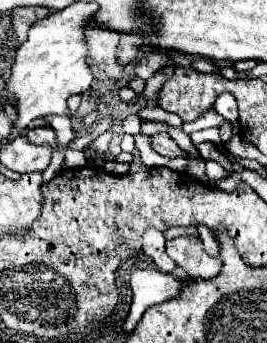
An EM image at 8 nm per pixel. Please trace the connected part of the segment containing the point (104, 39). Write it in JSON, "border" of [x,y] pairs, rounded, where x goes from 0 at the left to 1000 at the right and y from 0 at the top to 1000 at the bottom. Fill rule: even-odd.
{"border":[[[322,79],[315,108],[322,108],[322,137],[330,137],[322,172],[337,178],[337,190],[375,195],[375,201],[412,201],[412,224],[449,230],[457,195],[434,184],[434,131],[442,131],[449,102],[412,85]]]}

